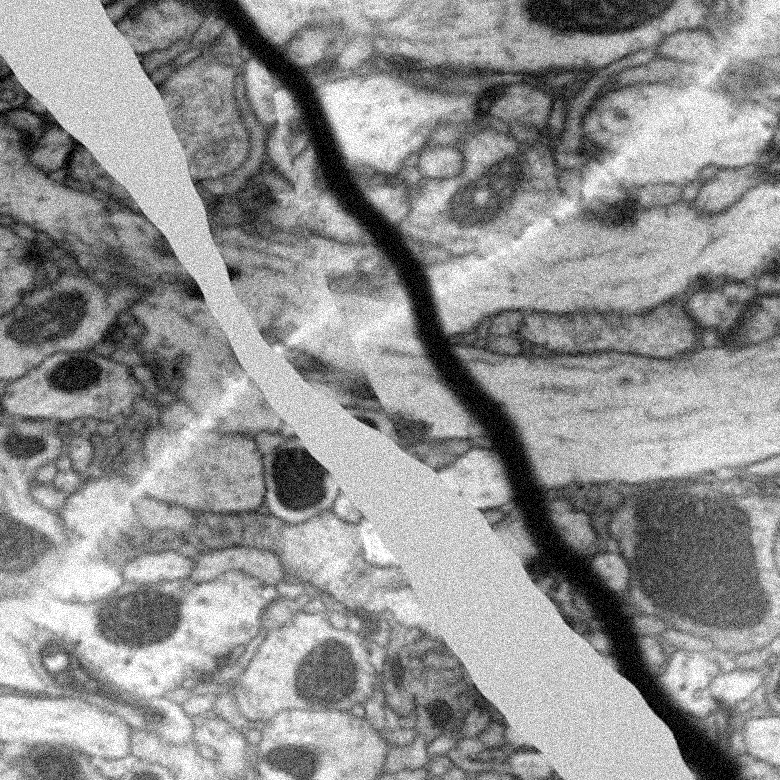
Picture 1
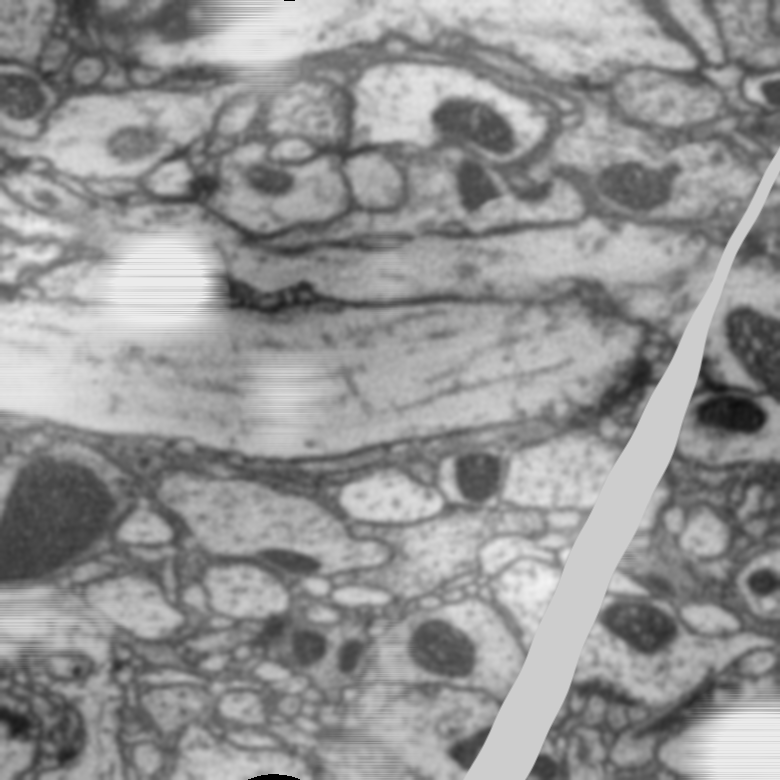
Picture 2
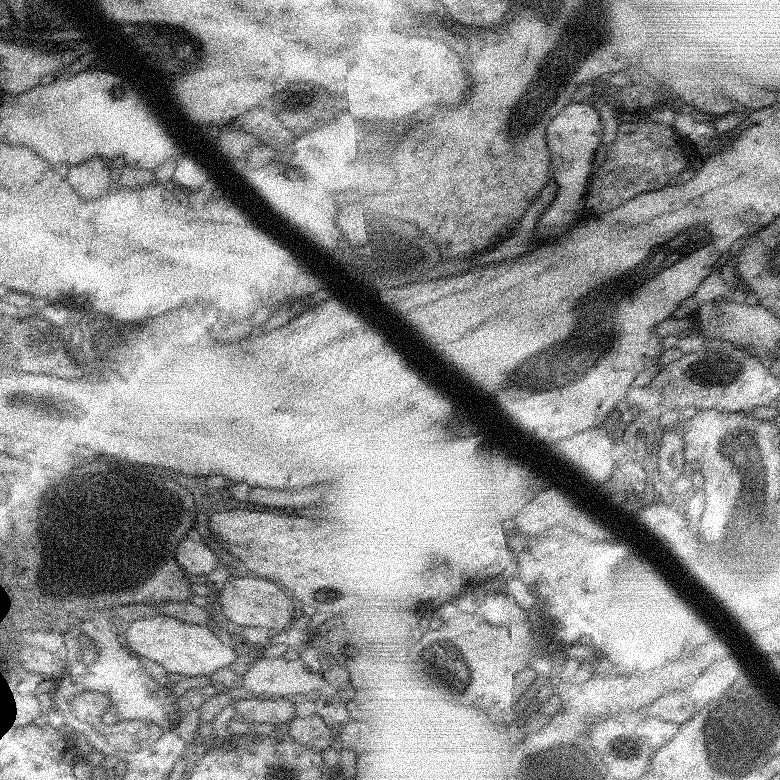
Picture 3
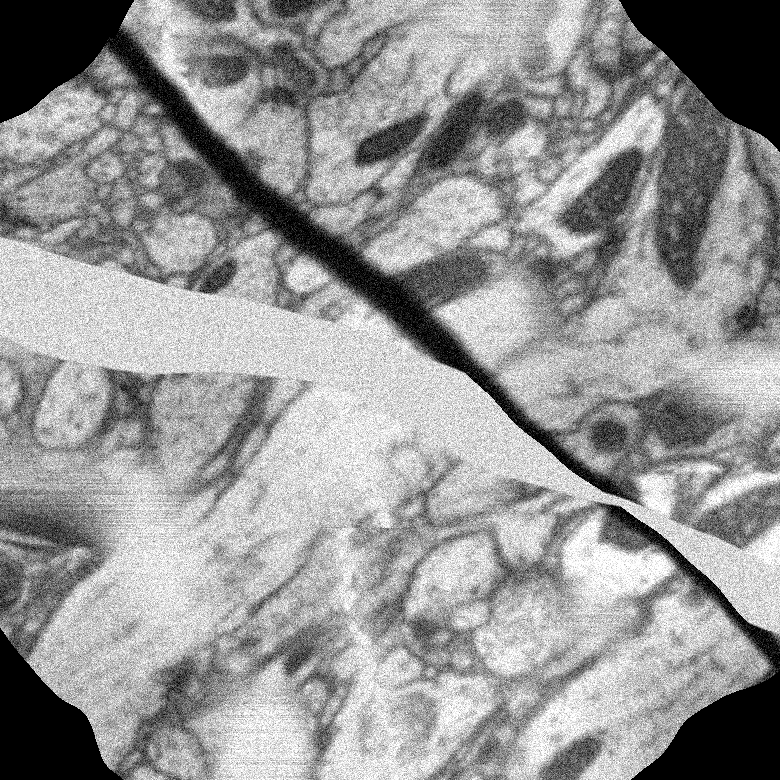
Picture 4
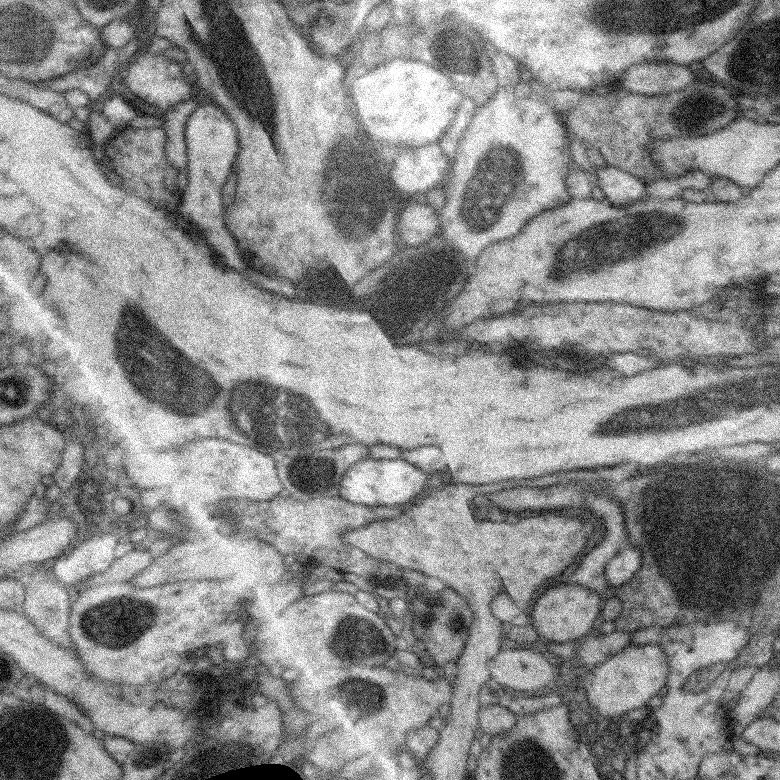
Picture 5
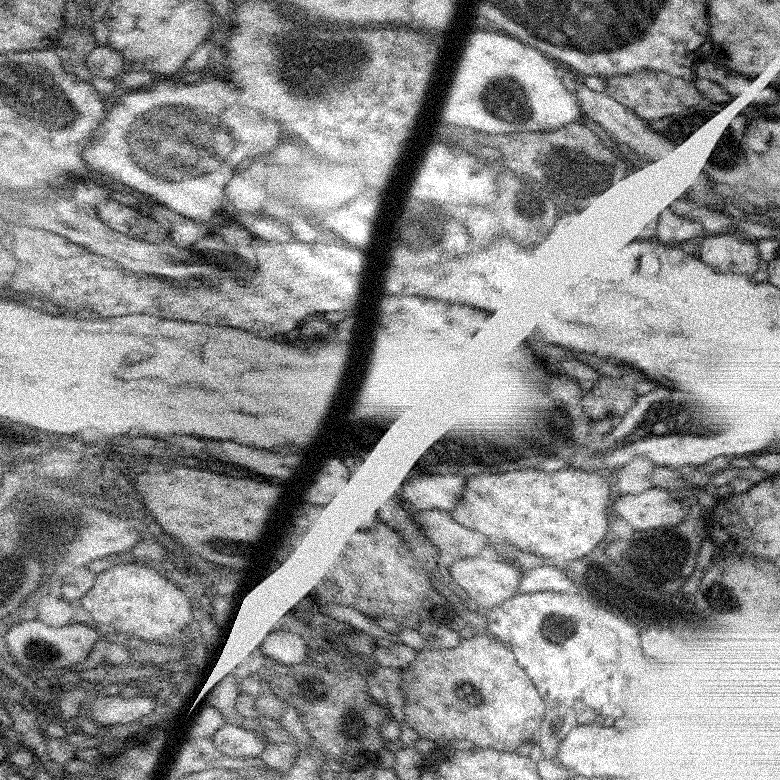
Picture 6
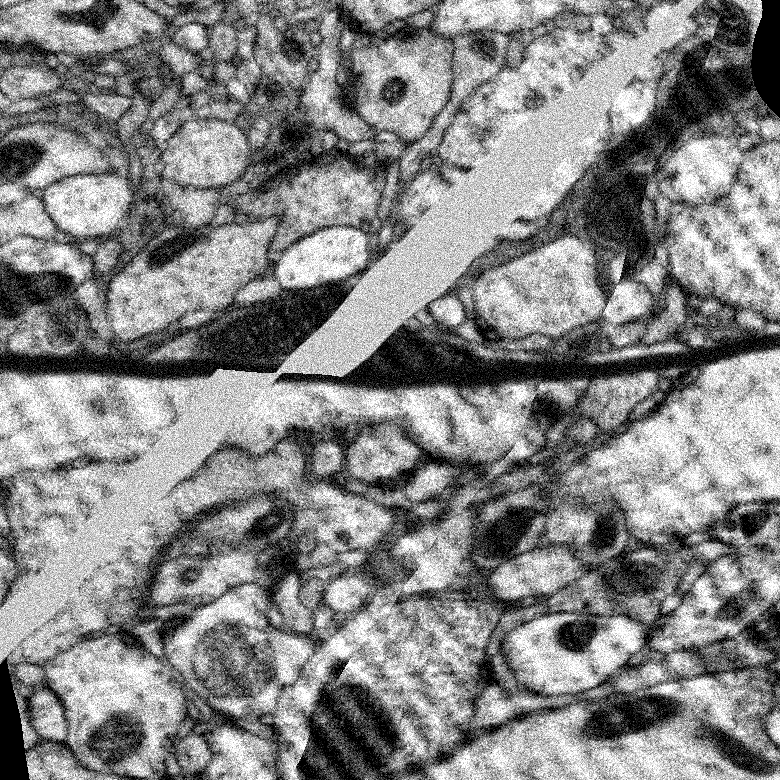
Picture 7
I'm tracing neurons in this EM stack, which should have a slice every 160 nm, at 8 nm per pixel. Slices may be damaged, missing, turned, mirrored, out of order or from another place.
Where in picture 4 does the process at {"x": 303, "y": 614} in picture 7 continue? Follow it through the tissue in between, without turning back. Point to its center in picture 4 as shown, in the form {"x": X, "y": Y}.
{"x": 400, "y": 664}

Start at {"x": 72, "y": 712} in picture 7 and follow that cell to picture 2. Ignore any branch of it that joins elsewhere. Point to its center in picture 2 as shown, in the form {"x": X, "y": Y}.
{"x": 9, "y": 99}

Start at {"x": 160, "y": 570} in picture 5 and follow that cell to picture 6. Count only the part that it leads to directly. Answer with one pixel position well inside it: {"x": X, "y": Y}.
{"x": 484, "y": 583}

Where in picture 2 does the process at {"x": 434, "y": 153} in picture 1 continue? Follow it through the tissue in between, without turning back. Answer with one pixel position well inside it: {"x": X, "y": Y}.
{"x": 293, "y": 150}

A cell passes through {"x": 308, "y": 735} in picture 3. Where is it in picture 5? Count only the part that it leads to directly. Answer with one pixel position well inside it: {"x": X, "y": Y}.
{"x": 497, "y": 718}

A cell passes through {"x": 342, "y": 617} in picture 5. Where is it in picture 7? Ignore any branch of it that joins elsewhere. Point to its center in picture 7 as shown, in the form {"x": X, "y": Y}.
{"x": 405, "y": 83}

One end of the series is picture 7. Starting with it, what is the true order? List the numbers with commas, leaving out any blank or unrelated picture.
7, 6, 4, 2, 1, 3, 5

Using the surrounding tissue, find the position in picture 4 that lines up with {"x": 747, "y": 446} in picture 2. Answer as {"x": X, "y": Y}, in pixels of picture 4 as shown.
{"x": 612, "y": 148}

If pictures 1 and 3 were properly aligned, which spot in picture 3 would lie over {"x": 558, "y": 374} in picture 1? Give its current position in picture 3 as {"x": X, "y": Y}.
{"x": 233, "y": 357}

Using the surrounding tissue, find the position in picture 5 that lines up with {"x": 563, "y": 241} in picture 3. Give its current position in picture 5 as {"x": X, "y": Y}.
{"x": 195, "y": 263}

